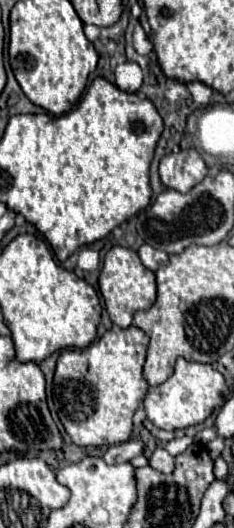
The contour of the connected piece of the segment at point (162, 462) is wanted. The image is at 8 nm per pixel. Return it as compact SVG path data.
M156 448L150 458L150 466L162 474L170 474L174 472L174 458L164 448Z

